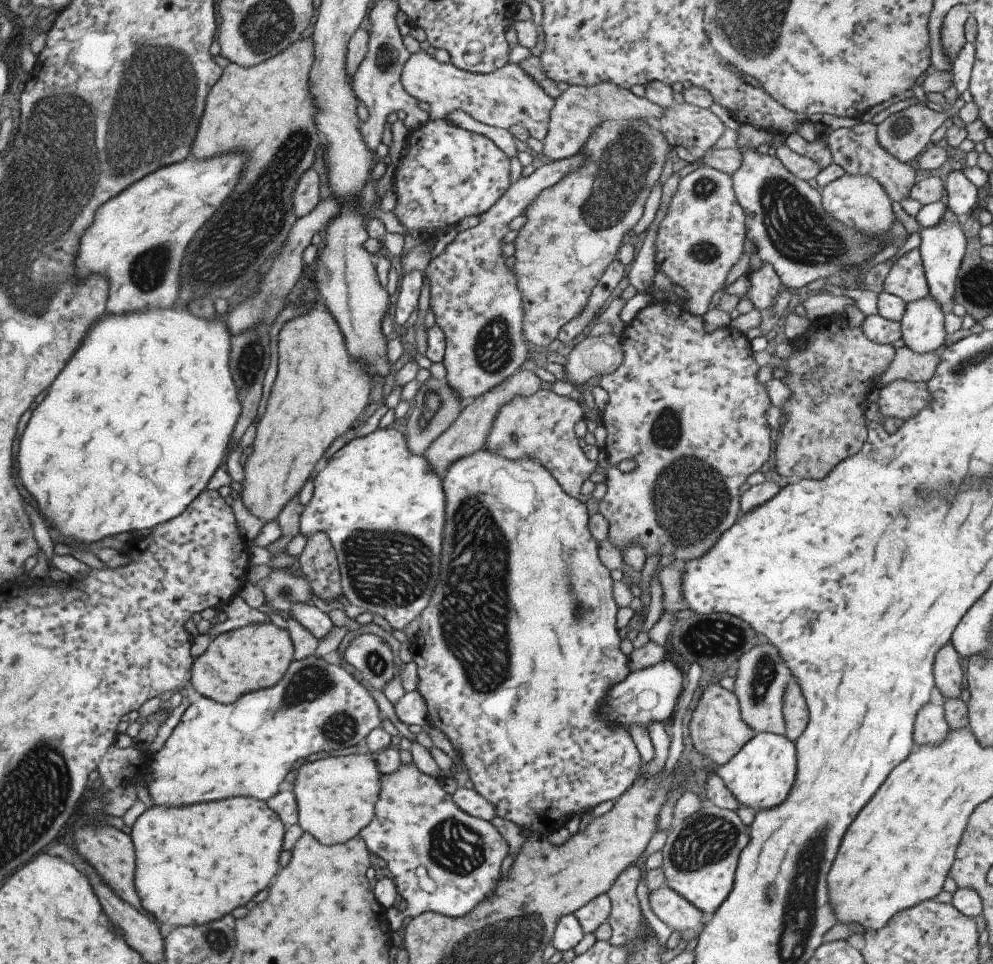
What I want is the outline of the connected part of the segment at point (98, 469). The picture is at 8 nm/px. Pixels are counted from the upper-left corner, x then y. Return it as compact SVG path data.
M167 308L167 310L145 310L145 312L137 312L137 314L129 313L123 316L113 315L112 313L104 312L103 318L99 318L87 331L87 334L83 337L83 342L81 342L81 348L75 350L75 354L71 356L71 360L65 364L65 368L59 372L59 376L51 382L49 386L49 392L47 396L35 406L35 410L31 412L31 418L27 422L27 428L23 430L21 438L19 438L19 444L17 444L17 474L19 474L19 482L25 486L27 494L35 500L37 504L37 510L41 512L43 520L47 522L47 526L51 530L55 530L59 536L65 538L65 546L69 546L71 550L84 550L85 544L91 544L91 542L99 542L107 536L115 536L119 532L133 532L132 530L147 530L147 528L154 528L158 524L164 523L165 521L175 518L178 514L181 514L185 507L203 490L205 490L205 484L207 480L211 478L213 470L215 470L223 460L225 452L227 452L227 442L229 442L229 434L231 434L231 428L235 426L235 420L239 416L239 402L235 398L235 386L231 384L230 377L230 336L231 334L226 330L226 325L224 324L223 317L219 316L219 320L215 318L213 322L205 322L205 320L199 320L199 318L193 318L187 310L179 308Z

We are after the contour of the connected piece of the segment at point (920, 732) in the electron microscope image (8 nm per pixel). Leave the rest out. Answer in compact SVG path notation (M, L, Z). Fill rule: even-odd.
M925 703L915 716L912 741L915 747L921 745L935 746L944 740L949 730L950 728L945 722L942 705Z

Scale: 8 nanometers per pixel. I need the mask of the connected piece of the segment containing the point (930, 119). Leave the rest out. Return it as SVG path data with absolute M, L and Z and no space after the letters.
M917 102L902 111L890 114L882 122L876 124L876 140L885 152L893 155L893 158L899 162L915 164L917 156L928 146L931 134L941 124L947 124L945 112L935 112L925 104Z

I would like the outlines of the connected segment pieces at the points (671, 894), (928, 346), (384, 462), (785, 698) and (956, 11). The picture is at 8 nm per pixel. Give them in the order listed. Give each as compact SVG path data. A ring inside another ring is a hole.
M661 884L649 892L648 902L651 912L671 930L678 930L680 938L687 942L702 929L702 912L667 885Z
M929 295L906 303L899 324L901 342L915 354L932 353L945 340L944 310Z
M390 428L375 429L364 436L355 437L346 442L326 461L319 464L315 471L314 491L310 500L302 508L299 518L299 532L305 538L315 533L323 533L333 547L340 574L340 587L342 595L355 606L363 608L364 611L375 613L385 618L395 630L402 631L402 628L413 620L427 606L432 588L436 583L439 574L439 548L441 548L441 526L444 522L444 493L442 482L435 473L430 470L430 465L425 456L415 456L406 447L404 436Z
M793 679L786 684L782 696L782 713L785 722L784 737L793 743L807 724L807 706L799 694L799 686Z
M963 3L954 4L943 16L940 24L938 37L943 55L952 67L960 48L966 43L963 37L963 24L969 13Z

